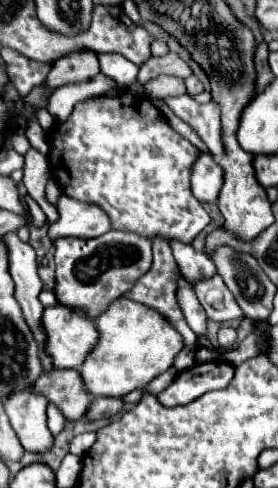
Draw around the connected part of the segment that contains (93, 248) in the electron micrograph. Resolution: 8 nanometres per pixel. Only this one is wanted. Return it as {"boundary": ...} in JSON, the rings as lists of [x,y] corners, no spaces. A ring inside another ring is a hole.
{"boundary":[[[110,230],[98,238],[58,238],[54,242],[56,264],[56,298],[66,306],[86,310],[90,318],[102,314],[120,294],[148,272],[152,264],[152,242],[136,234]]]}

